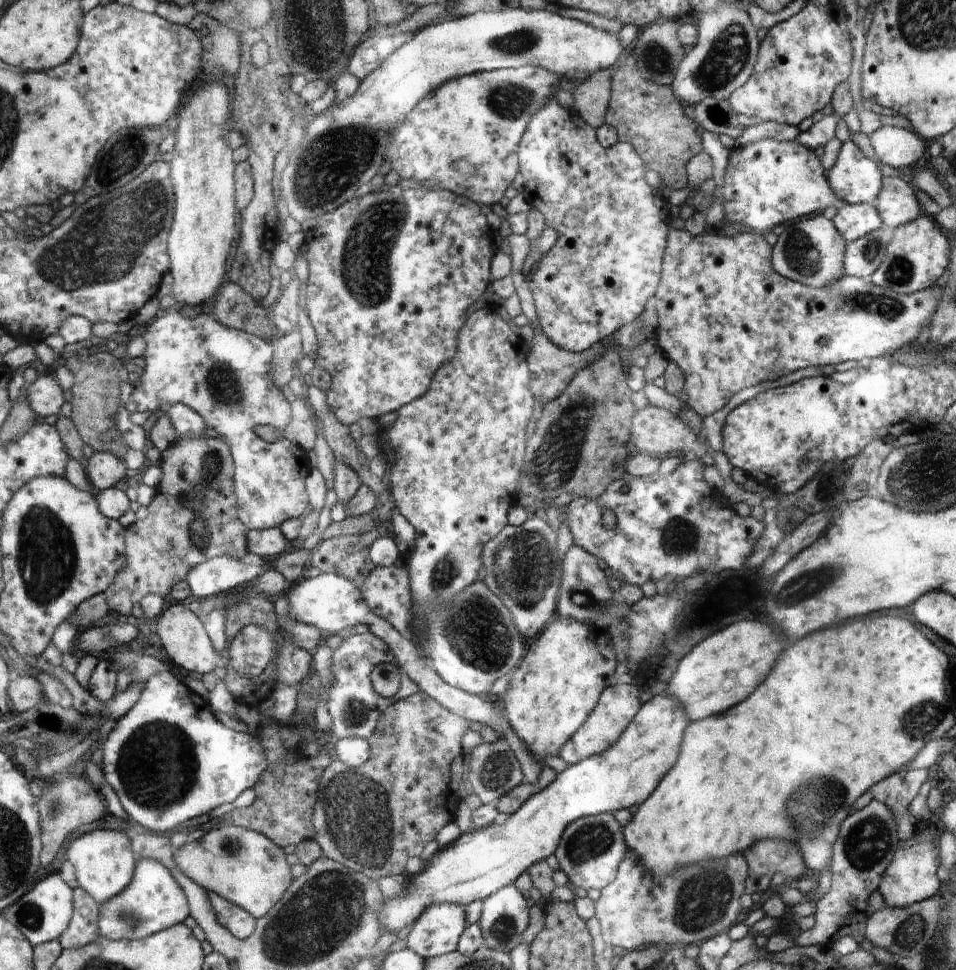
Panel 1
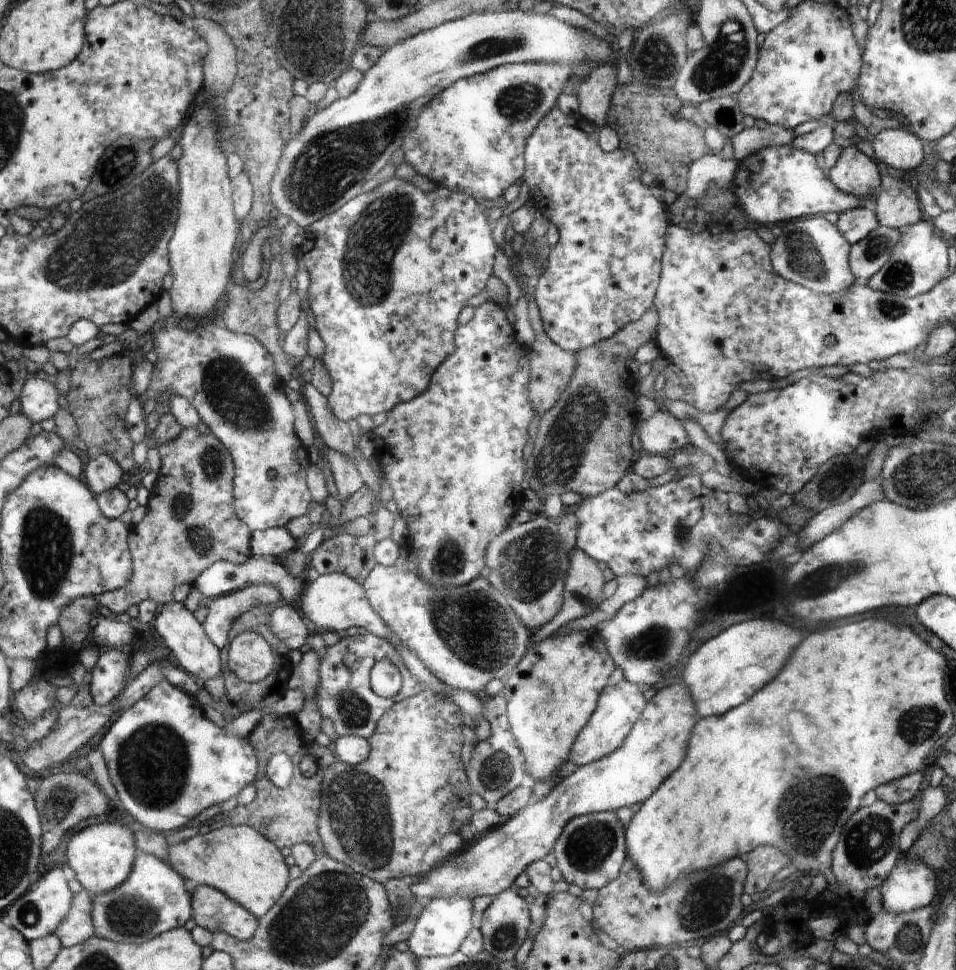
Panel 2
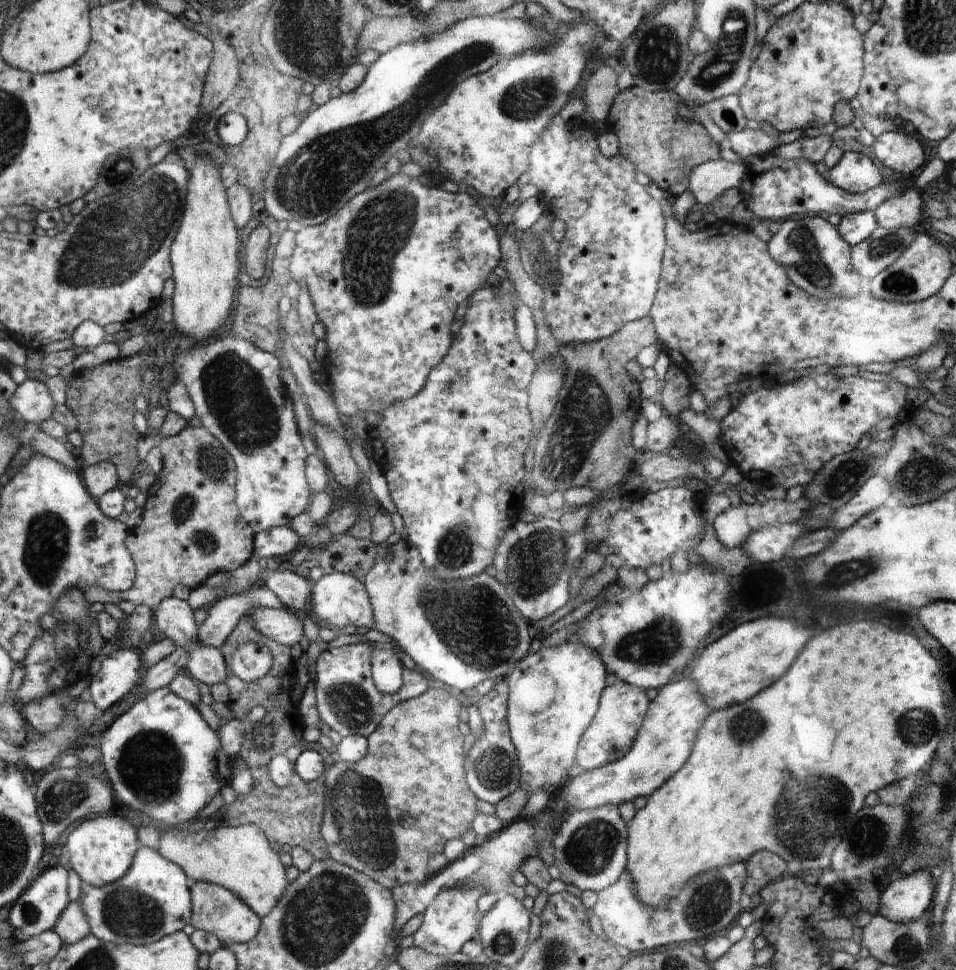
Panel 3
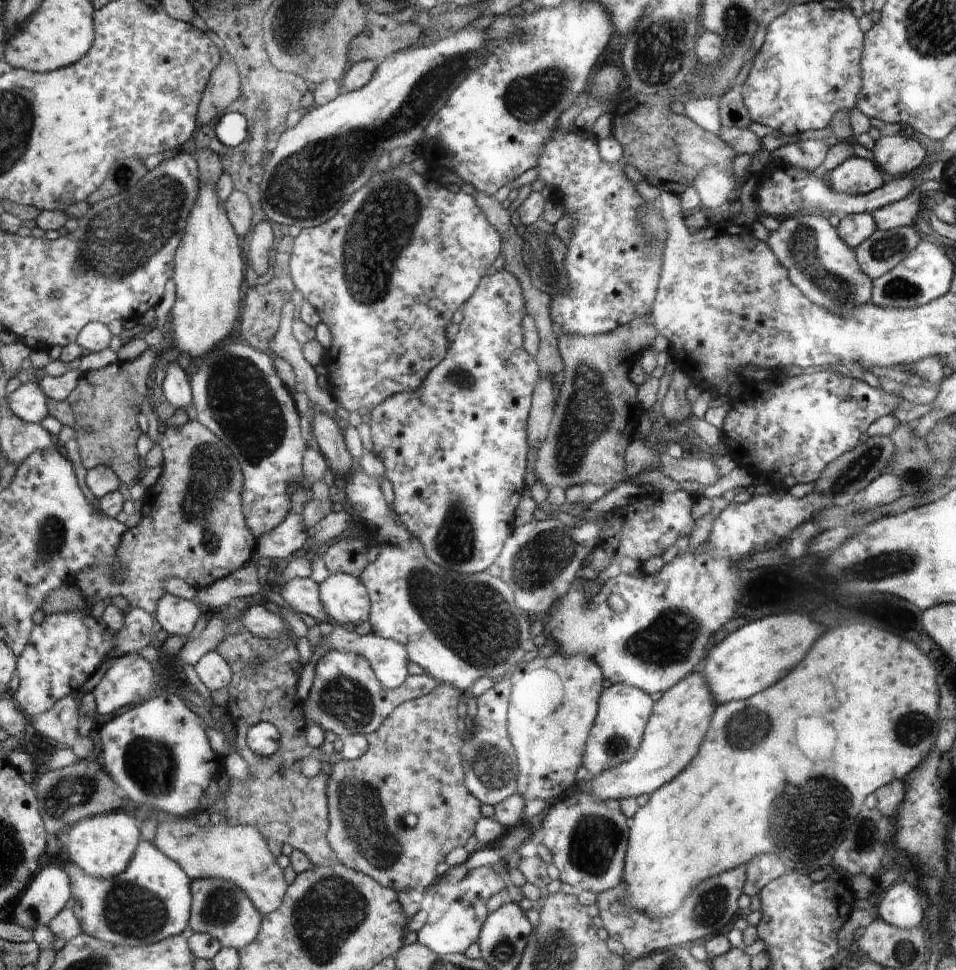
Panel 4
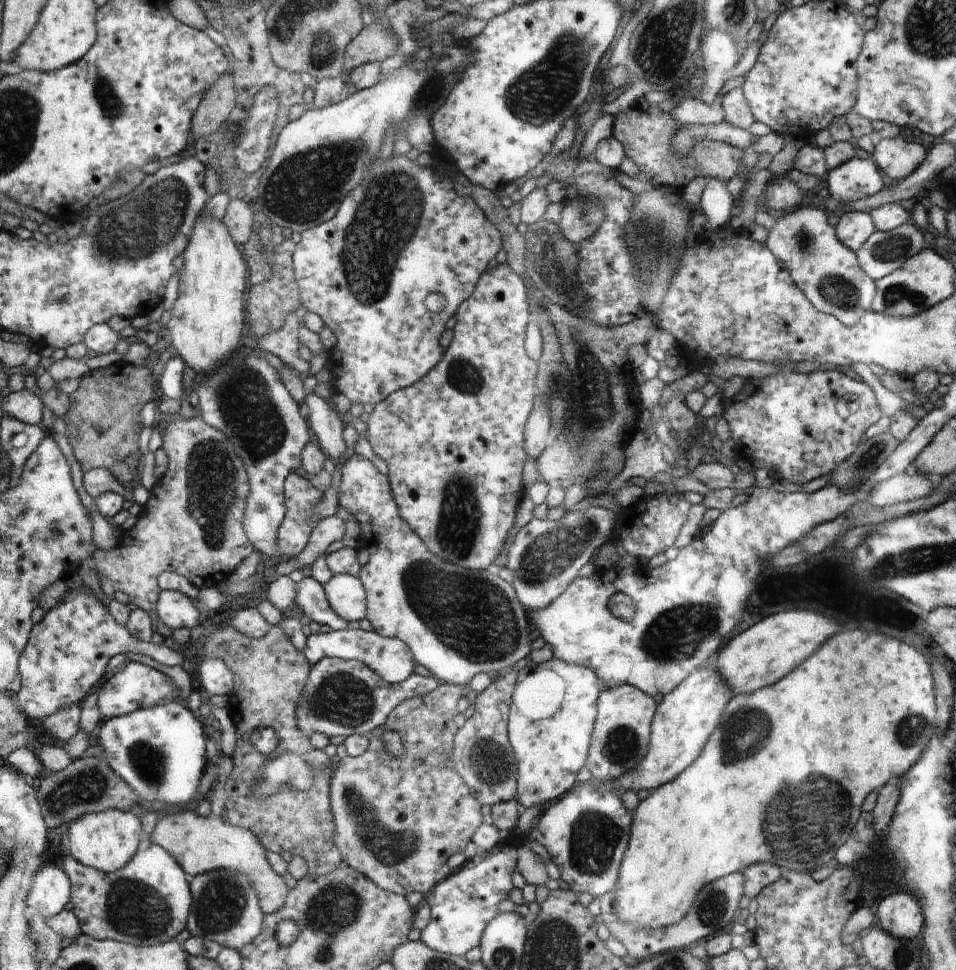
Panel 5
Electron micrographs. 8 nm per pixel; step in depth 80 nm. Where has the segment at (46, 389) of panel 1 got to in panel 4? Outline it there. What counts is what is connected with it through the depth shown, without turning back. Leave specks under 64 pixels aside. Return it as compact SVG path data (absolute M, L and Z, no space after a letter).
M28 382L21 384L19 388L6 393L6 406L18 416L23 422L40 423L49 415L49 399L46 394L40 390L40 386L36 382Z

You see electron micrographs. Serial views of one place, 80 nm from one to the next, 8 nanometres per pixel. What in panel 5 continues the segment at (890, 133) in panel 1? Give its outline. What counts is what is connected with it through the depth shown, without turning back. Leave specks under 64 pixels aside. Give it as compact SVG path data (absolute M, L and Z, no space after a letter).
M895 137L880 140L870 159L878 164L888 182L896 182L908 178L922 164L926 154L920 144Z

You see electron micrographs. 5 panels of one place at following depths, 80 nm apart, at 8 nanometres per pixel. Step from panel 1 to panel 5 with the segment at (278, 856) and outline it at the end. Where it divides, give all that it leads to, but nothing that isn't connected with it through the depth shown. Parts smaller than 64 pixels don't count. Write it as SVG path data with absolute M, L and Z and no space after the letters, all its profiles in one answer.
M195 808L176 810L162 818L148 835L148 839L157 846L164 848L168 854L184 868L190 877L198 874L208 874L216 870L228 870L236 872L240 876L248 876L256 888L258 904L265 914L277 913L286 903L286 882L270 868L268 864L266 848L258 844L258 838L254 832L239 828L228 823L224 817L218 818L210 814L203 818L199 816Z

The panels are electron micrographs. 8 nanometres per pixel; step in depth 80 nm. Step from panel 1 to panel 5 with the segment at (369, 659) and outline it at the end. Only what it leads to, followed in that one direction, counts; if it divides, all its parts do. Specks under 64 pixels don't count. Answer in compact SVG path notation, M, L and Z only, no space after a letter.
M325 657L311 666L304 690L298 700L298 728L310 737L325 734L327 737L353 735L368 736L386 723L388 714L406 700L430 694L440 685L432 676L413 673L406 681L397 685L386 683L376 671L370 670L358 660Z

